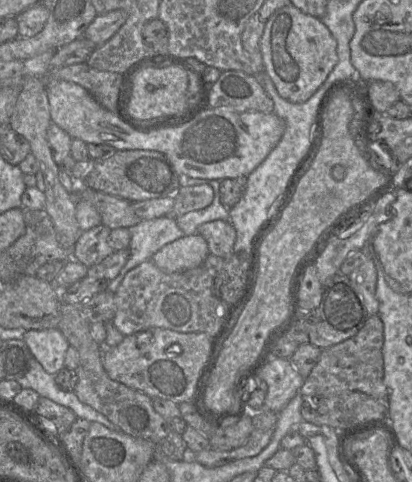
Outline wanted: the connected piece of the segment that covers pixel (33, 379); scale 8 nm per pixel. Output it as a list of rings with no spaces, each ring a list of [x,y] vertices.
[[[34,357],[31,358],[31,366],[28,372],[16,381],[18,381],[22,389],[30,388],[36,391],[39,396],[71,409],[77,418],[89,422],[98,422],[110,430],[120,431],[104,415],[80,402],[74,391],[61,390],[55,382],[55,375],[48,374]]]

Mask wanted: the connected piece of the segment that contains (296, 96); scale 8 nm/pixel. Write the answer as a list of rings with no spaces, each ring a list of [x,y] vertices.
[[[294,5],[276,10],[266,22],[260,39],[264,71],[279,95],[292,102],[306,102],[324,83],[338,63],[337,41],[318,17],[305,14]]]

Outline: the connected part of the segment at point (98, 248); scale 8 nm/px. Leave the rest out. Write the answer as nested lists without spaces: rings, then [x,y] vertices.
[[[103,224],[82,231],[73,248],[73,259],[92,267],[113,253],[110,245],[111,229]]]

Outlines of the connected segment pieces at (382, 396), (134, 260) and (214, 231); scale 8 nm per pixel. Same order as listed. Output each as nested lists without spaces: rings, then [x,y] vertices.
[[[378,314],[368,317],[363,327],[353,337],[333,346],[322,349],[318,362],[310,374],[304,378],[299,393],[303,396],[334,396],[348,391],[360,391],[379,400],[387,406],[388,389],[384,384],[382,347],[384,342],[384,325]]]
[[[167,215],[151,220],[141,220],[128,230],[130,232],[128,247],[130,255],[119,274],[108,283],[107,290],[111,293],[116,292],[124,276],[132,268],[151,260],[163,246],[185,236],[176,220]]]
[[[229,220],[203,223],[198,227],[197,233],[205,238],[211,254],[224,258],[234,252],[236,229]]]

